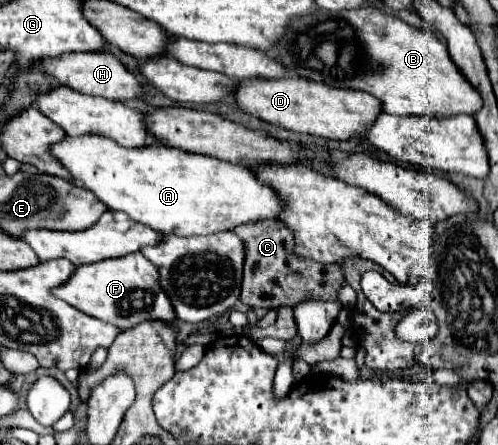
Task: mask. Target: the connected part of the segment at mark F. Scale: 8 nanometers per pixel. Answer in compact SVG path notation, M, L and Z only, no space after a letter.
M140 252L124 258L102 260L86 266L78 266L72 278L54 290L58 298L64 298L70 306L94 316L98 320L116 324L122 330L134 328L144 320L162 320L172 324L176 312L172 312L172 302L162 290L158 280L158 268L148 262Z

